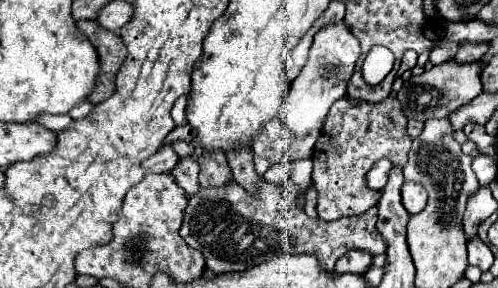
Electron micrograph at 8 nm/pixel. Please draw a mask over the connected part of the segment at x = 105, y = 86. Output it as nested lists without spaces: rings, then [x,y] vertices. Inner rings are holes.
[[[81,20],[77,26],[87,34],[87,38],[91,38],[93,46],[99,52],[101,76],[99,76],[97,88],[89,100],[93,104],[101,104],[115,92],[115,76],[119,72],[119,66],[127,58],[127,46],[119,38],[119,34],[99,26],[97,20]]]

